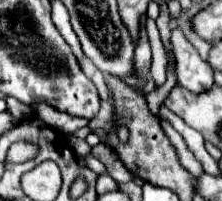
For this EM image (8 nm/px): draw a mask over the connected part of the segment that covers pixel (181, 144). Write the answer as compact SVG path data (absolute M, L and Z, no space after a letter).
M161 121L161 125L163 125L163 129L165 129L165 133L167 133L167 137L171 139L171 143L173 143L173 147L175 147L175 151L177 151L177 157L179 157L179 163L189 171L189 173L193 173L195 177L203 171L203 167L201 167L201 163L195 159L195 155L191 153L191 149L187 147L187 143L183 141L183 137L167 123L167 121Z

